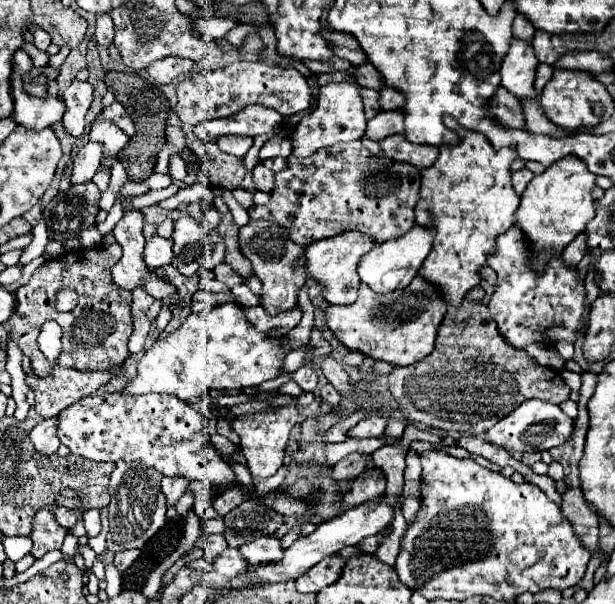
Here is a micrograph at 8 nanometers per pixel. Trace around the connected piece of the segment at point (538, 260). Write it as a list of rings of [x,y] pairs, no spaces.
[[[563,158],[551,164],[543,174],[535,176],[521,196],[521,206],[515,212],[515,226],[521,228],[527,244],[531,246],[529,268],[543,272],[553,256],[563,254],[565,246],[585,232],[587,222],[595,216],[591,190],[595,186],[595,174],[587,170],[579,158]]]

